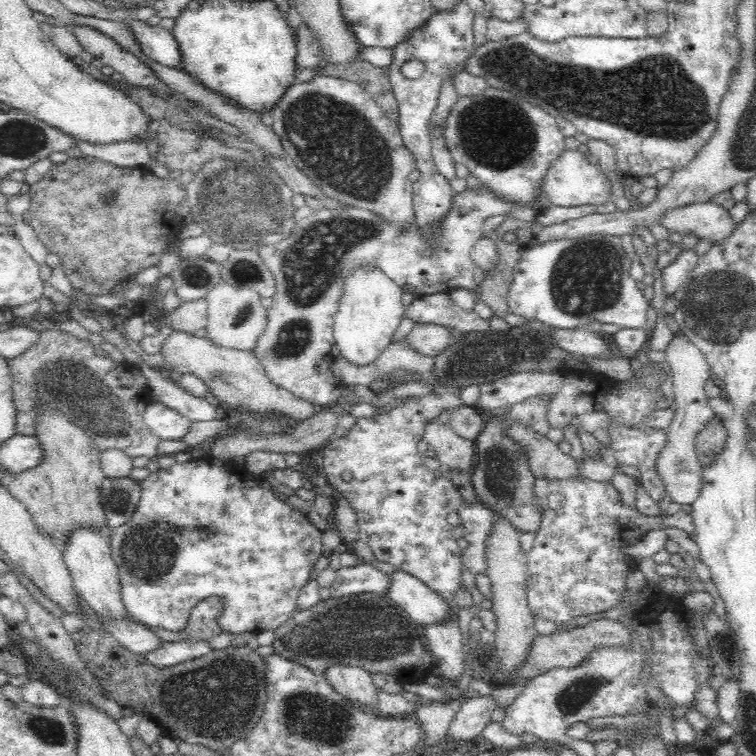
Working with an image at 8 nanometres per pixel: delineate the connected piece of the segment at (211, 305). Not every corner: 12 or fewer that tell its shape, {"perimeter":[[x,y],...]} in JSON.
{"perimeter":[[216,285],[204,339],[250,351],[264,328],[258,294]]}

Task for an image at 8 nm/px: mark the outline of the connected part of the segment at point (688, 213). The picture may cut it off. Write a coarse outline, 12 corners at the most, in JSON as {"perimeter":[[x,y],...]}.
{"perimeter":[[713,200],[660,208],[654,224],[720,246],[739,227]]}

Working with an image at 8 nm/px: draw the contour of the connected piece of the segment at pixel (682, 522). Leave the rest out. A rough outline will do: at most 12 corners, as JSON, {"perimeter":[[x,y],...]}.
{"perimeter":[[534,477],[532,617],[620,604],[624,548],[692,514],[646,517],[613,480]]}

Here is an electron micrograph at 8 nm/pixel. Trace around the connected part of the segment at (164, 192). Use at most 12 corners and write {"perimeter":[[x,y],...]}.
{"perimeter":[[83,154],[23,218],[103,295],[180,243],[179,176]]}

